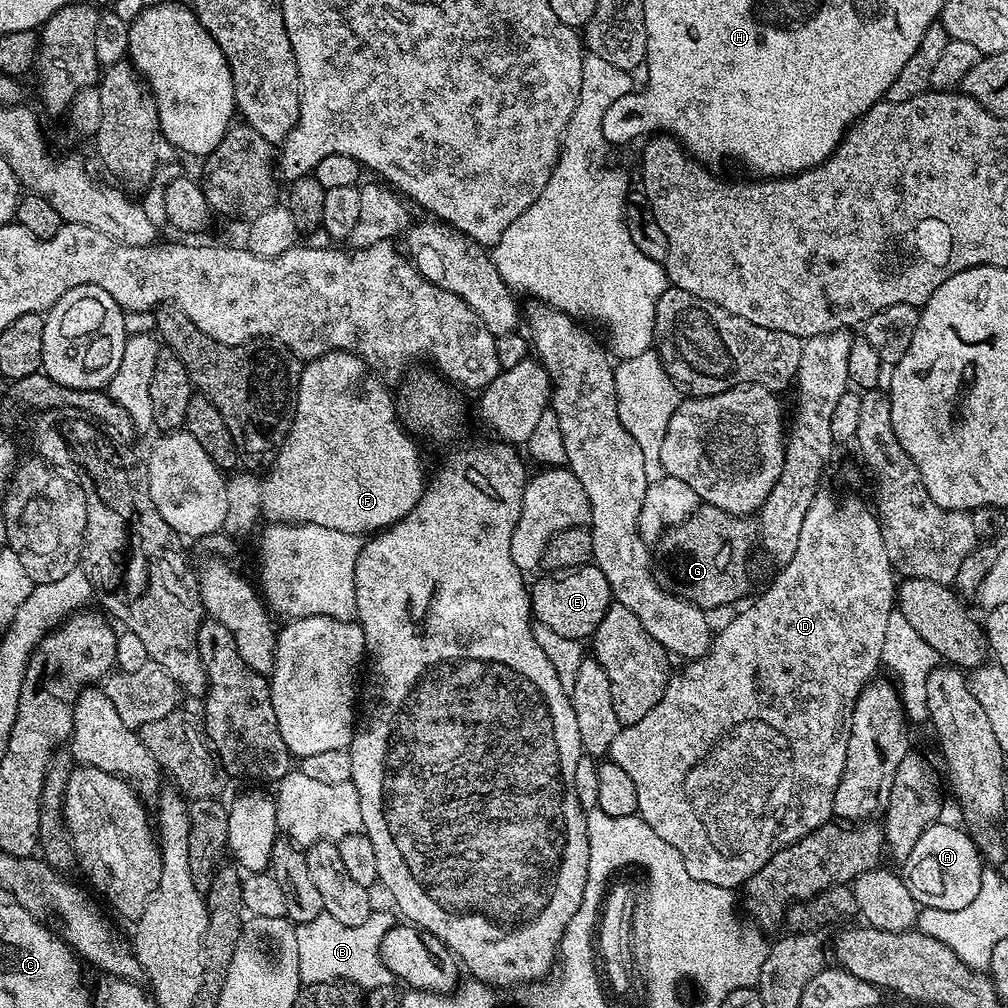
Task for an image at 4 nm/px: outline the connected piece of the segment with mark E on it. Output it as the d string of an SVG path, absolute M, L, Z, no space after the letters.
M591 562L563 574L544 574L536 585L531 585L530 599L535 623L550 626L550 630L562 634L562 638L581 642L595 634L598 622L602 622L606 610L614 603L606 574Z

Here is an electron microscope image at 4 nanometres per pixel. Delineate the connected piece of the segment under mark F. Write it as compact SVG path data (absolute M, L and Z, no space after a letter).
M326 352L323 356L319 356L317 360L305 363L302 368L302 377L304 376L304 381L301 382L300 388L297 387L295 389L296 394L296 417L294 418L294 422L292 423L292 429L288 432L288 437L284 439L284 443L280 446L280 451L276 453L275 460L272 461L270 467L267 469L268 476L236 476L231 477L228 480L228 509L226 510L226 525L229 529L233 528L237 522L244 523L245 521L250 521L252 519L252 515L259 521L263 518L268 522L275 522L277 524L313 524L314 526L326 526L330 530L342 530L342 534L354 534L355 536L363 537L365 534L375 534L385 528L389 528L391 524L397 524L398 521L401 520L406 514L410 514L410 510L414 510L414 506L419 502L422 498L422 494L424 493L424 489L426 487L426 472L424 476L424 460L420 457L420 448L415 444L417 441L413 439L411 435L406 431L401 417L398 415L398 404L392 401L392 396L387 392L386 389L383 388L382 385L379 384L378 381L375 380L377 377L373 375L370 371L367 364L364 363L363 360L360 359L359 356L353 354L353 352Z

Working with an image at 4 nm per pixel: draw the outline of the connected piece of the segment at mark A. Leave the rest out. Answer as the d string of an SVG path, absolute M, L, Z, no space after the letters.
M937 822L928 827L914 842L914 850L902 862L902 879L906 890L916 899L917 905L953 912L962 910L978 898L982 886L985 861L972 837L963 827Z

